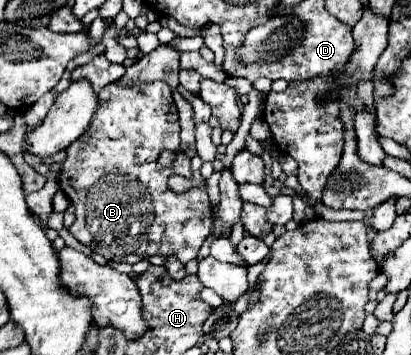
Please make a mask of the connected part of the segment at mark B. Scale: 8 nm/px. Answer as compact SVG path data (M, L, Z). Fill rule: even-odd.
M155 81L139 83L135 87L111 83L101 89L95 117L89 129L69 145L67 159L61 163L59 173L59 185L75 205L77 221L69 231L79 243L103 255L107 261L117 263L137 263L151 255L175 255L181 263L197 257L199 247L213 233L213 209L203 187L191 187L181 195L169 191L167 187L167 179L173 173L191 179L189 157L179 147L179 131L179 113L167 83ZM165 149L175 153L171 167L159 165L159 155Z

